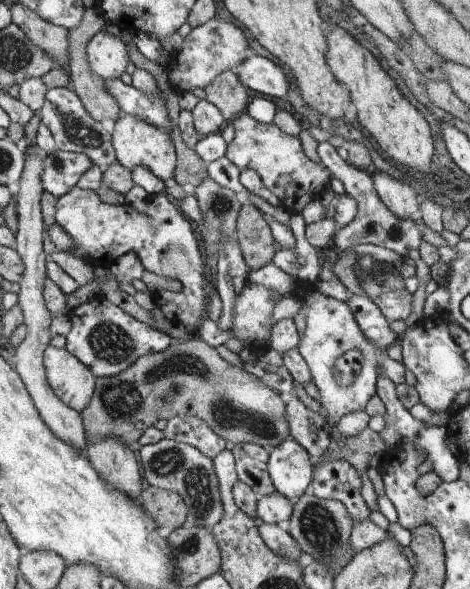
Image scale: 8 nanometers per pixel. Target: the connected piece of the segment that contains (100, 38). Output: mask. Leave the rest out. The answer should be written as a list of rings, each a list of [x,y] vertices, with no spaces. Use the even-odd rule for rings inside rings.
[[[104,28],[97,32],[87,44],[90,68],[104,80],[126,76],[126,68],[134,64],[134,60],[130,60],[130,48],[126,42]]]

